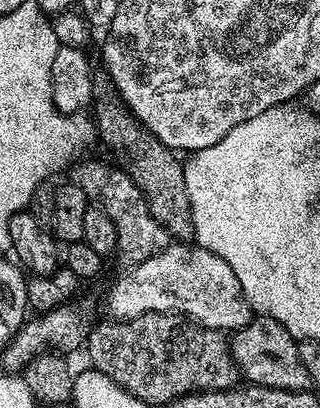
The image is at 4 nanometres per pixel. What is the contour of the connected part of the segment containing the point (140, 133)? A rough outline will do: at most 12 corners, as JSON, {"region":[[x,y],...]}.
{"region":[[103,68],[93,73],[98,141],[129,150],[128,174],[152,217],[193,235],[184,165],[130,115]]}

